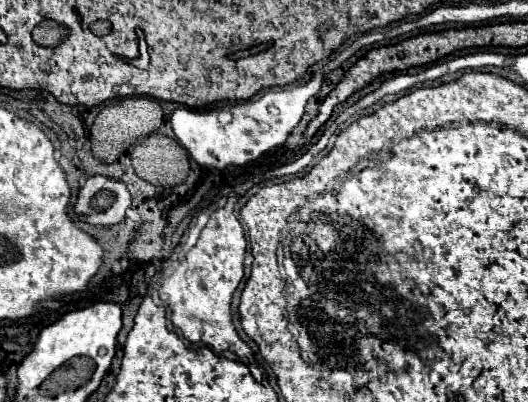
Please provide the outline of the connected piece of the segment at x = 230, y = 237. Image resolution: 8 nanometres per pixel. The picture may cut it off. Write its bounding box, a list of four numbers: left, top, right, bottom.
[158,204,254,360]

